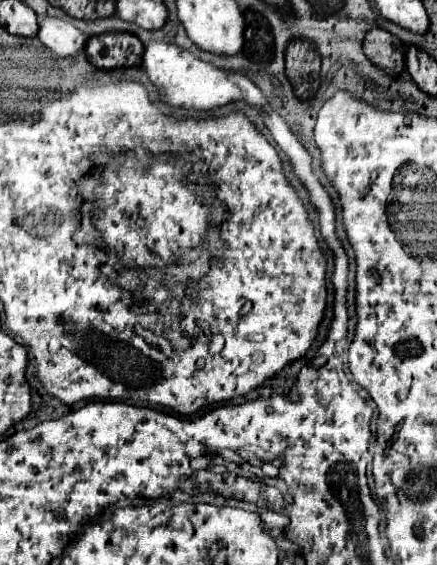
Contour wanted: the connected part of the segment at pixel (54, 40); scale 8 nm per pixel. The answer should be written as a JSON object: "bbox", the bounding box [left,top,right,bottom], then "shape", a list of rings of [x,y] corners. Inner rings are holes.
{"bbox":[37,17,87,57],"shape":[[[41,17],[37,37],[43,45],[61,57],[75,55],[87,41],[87,37],[73,23],[67,23],[59,17]]]}

